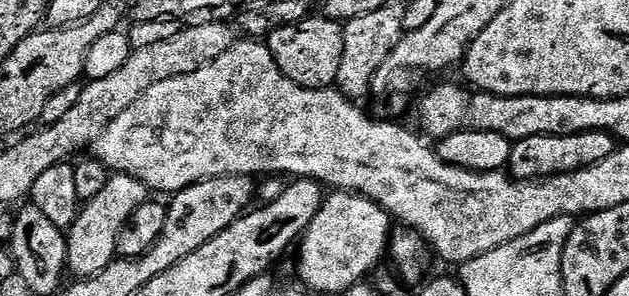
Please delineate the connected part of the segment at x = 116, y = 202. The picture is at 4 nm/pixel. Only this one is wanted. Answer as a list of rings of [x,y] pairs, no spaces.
[[[115,174],[110,177],[105,186],[105,190],[101,190],[101,194],[97,194],[97,198],[86,201],[79,209],[79,217],[75,223],[71,225],[66,233],[67,238],[67,266],[70,275],[75,278],[86,278],[95,276],[101,270],[105,270],[105,266],[109,266],[117,258],[119,250],[119,239],[121,238],[121,230],[131,221],[131,215],[135,213],[142,204],[146,204],[149,199],[149,189],[146,184],[140,182],[132,176]]]

